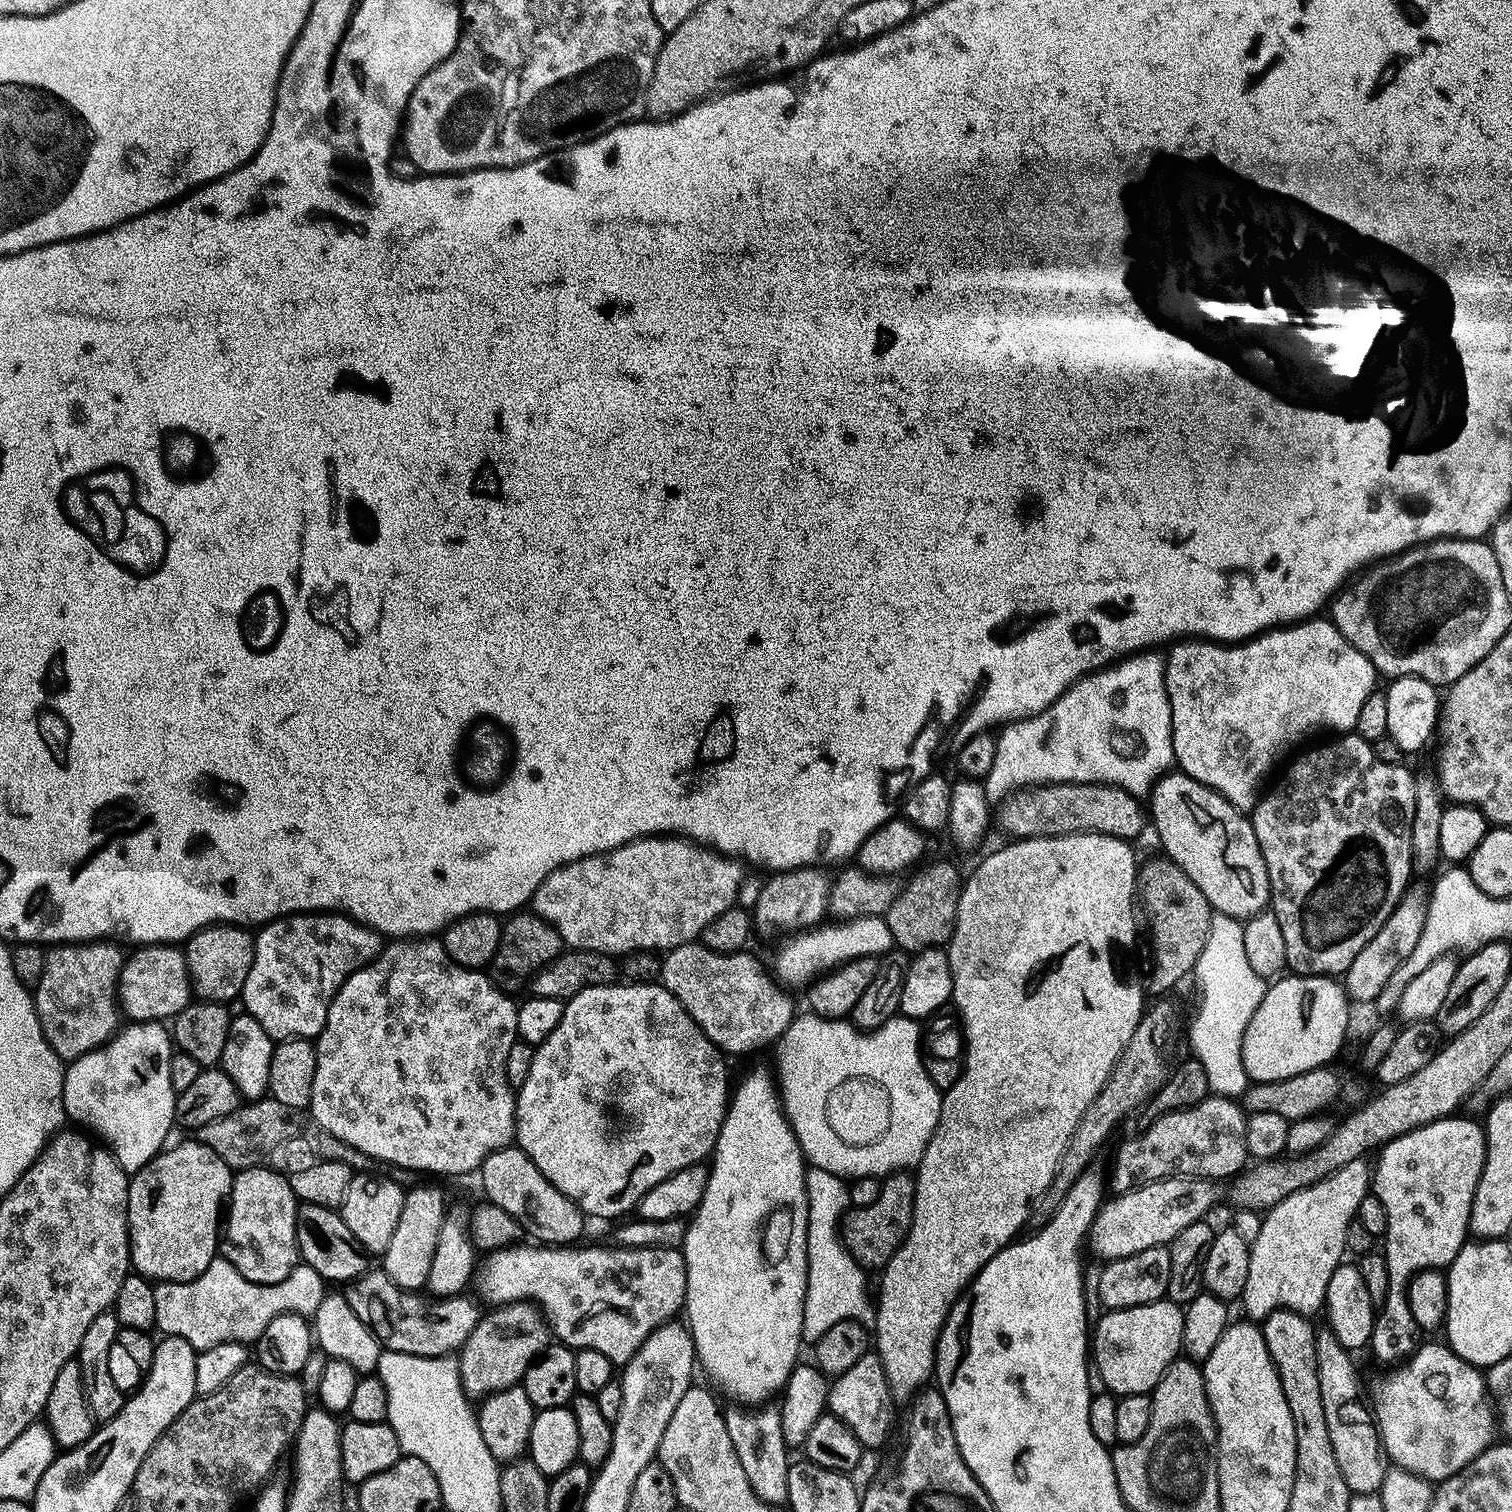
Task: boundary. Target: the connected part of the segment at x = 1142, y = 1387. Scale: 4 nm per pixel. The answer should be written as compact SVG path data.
M1167 1298L1133 1308L1108 1310L1096 1321L1090 1336L1090 1356L1107 1391L1117 1397L1151 1393L1173 1360L1181 1355L1184 1308Z

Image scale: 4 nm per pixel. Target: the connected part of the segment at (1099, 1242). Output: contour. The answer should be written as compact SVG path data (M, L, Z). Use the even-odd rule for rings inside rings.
M1169 1176L1167 1180L1155 1180L1149 1184L1138 1184L1128 1192L1121 1192L1105 1199L1101 1203L1096 1219L1092 1221L1092 1227L1088 1229L1087 1247L1092 1247L1091 1255L1107 1262L1126 1258L1130 1254L1138 1254L1142 1250L1162 1248L1171 1244L1186 1226L1190 1226L1196 1220L1203 1220L1209 1214L1208 1211L1216 1204L1220 1192L1215 1183L1207 1178L1193 1178L1190 1176Z

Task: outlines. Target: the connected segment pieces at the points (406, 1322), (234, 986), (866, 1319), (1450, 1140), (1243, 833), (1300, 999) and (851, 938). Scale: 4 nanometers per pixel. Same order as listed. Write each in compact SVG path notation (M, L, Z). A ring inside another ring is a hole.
M380 1266L351 1281L343 1289L343 1294L354 1314L362 1318L365 1326L387 1351L415 1356L447 1356L455 1353L464 1345L466 1338L470 1338L482 1315L481 1305L475 1299L472 1301L468 1294L424 1301L419 1291L397 1286Z
M212 924L209 928L198 930L182 948L193 993L199 999L219 1004L228 1004L232 999L235 1001L246 986L250 966L254 966L255 945L255 935L238 924Z
M809 1167L804 1173L804 1181L807 1198L807 1286L801 1339L814 1344L830 1326L851 1319L874 1332L877 1328L876 1307L868 1294L867 1273L846 1249L840 1233L841 1221L851 1207L847 1181L820 1167Z
M1453 1114L1444 1117L1442 1120L1436 1120L1432 1124L1427 1124L1421 1128L1415 1128L1413 1132L1402 1134L1398 1138L1394 1138L1383 1148L1379 1149L1378 1155L1374 1160L1374 1171L1372 1174L1371 1191L1380 1199L1382 1206L1386 1206L1386 1222L1387 1230L1384 1231L1382 1237L1382 1255L1386 1262L1386 1270L1388 1271L1388 1293L1383 1304L1379 1305L1376 1321L1374 1322L1374 1330L1370 1341L1370 1352L1373 1352L1380 1360L1385 1360L1388 1366L1396 1366L1408 1359L1413 1352L1416 1351L1422 1340L1422 1329L1418 1326L1418 1322L1414 1322L1414 1314L1410 1314L1410 1302L1408 1301L1408 1284L1412 1281L1412 1277L1420 1272L1425 1272L1427 1268L1435 1268L1437 1270L1447 1269L1448 1265L1454 1262L1454 1258L1462 1250L1462 1246L1469 1239L1468 1219L1470 1218L1470 1206L1474 1202L1474 1190L1478 1186L1478 1178L1484 1169L1484 1159L1486 1158L1486 1138L1484 1137L1484 1125L1479 1119L1467 1120L1461 1114Z
M1169 770L1152 785L1150 824L1156 827L1163 855L1182 869L1206 894L1213 913L1233 916L1241 922L1269 907L1270 878L1252 821L1225 796L1190 778L1179 770Z
M1284 974L1269 983L1242 1038L1242 1062L1249 1081L1278 1082L1331 1065L1348 1032L1348 1007L1343 983L1331 976Z
M859 916L857 920L829 923L829 928L817 926L789 935L784 944L776 952L776 957L770 963L775 979L781 985L788 984L807 985L825 972L839 968L848 960L857 960L859 956L881 955L880 948L887 949L890 944L888 925L883 923L878 916Z

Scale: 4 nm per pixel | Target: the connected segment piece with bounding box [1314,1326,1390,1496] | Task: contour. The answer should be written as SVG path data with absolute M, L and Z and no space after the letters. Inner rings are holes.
M1327 1326L1317 1331L1314 1350L1318 1358L1318 1382L1322 1386L1322 1410L1326 1410L1326 1427L1330 1434L1330 1446L1334 1446L1338 1471L1346 1481L1349 1492L1358 1496L1377 1495L1388 1473L1390 1461L1380 1440L1380 1429L1373 1409L1360 1401L1360 1372L1352 1361L1353 1353L1338 1342Z

